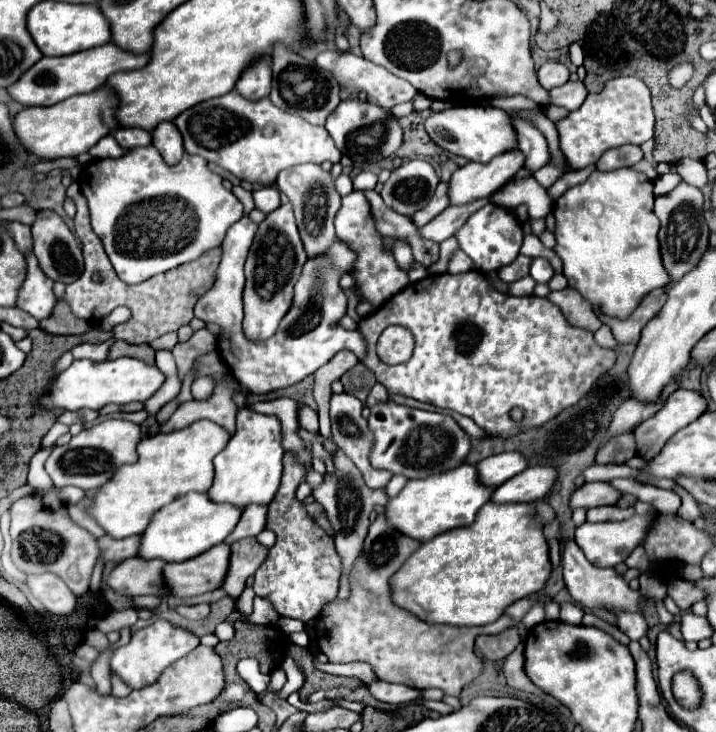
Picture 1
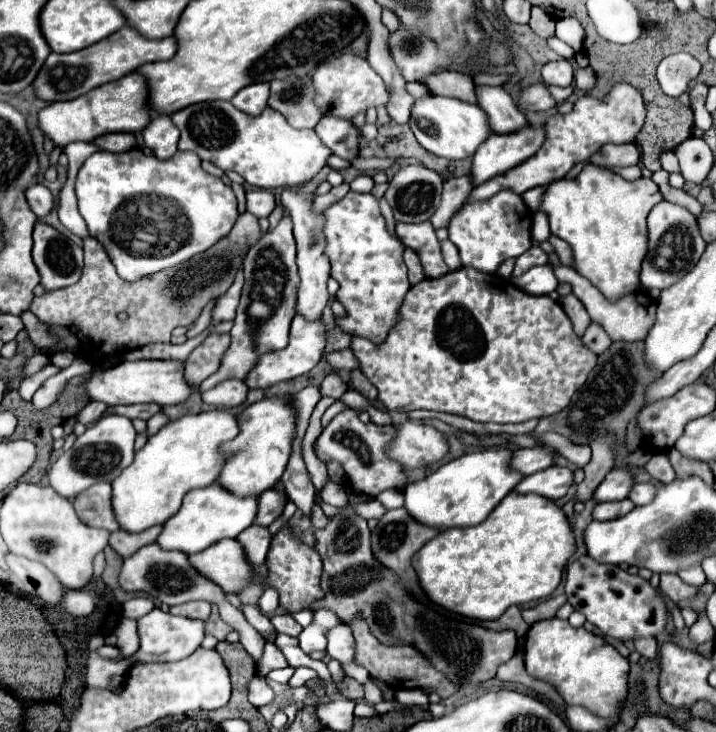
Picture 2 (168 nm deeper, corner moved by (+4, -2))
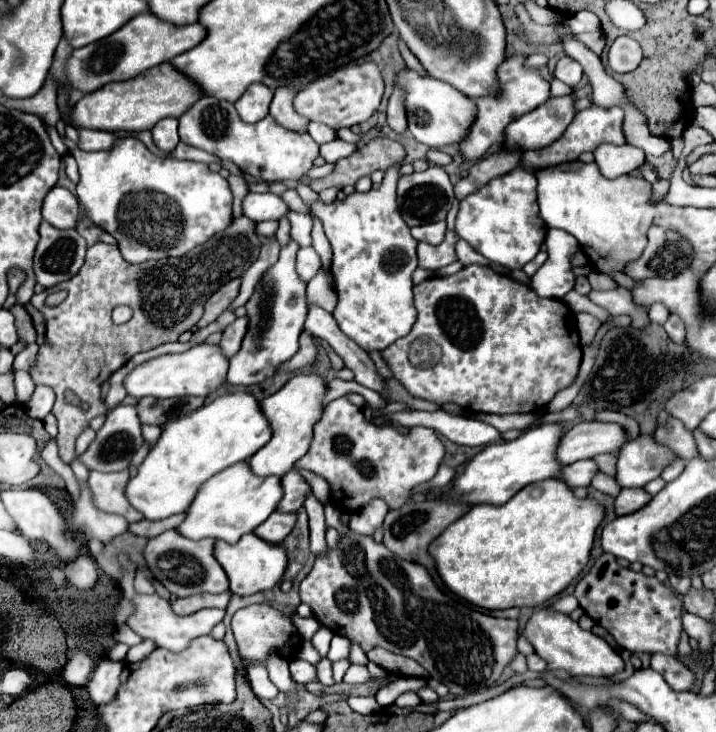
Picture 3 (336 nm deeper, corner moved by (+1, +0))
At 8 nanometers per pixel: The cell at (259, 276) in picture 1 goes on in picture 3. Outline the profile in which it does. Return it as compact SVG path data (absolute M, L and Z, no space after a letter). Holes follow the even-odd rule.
M291 240L289 246L281 248L279 260L271 266L255 288L255 294L245 304L249 318L249 332L245 334L241 350L229 360L227 382L233 386L253 386L271 378L277 368L291 360L299 350L299 334L307 316L305 282L295 272L295 256L299 246Z

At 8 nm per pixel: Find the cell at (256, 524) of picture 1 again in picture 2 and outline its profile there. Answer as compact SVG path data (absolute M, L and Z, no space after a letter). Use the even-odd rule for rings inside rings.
M266 490L258 498L258 514L256 514L254 526L270 526L282 514L286 500L288 498L278 494L276 490Z

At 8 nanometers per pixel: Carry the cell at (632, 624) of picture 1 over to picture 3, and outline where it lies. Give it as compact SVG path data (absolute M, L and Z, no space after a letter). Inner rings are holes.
M653 654L651 656L651 668L655 672L659 672L665 682L681 692L681 690L691 690L695 686L695 674L681 662L681 660L675 660L673 656L665 656L665 654Z

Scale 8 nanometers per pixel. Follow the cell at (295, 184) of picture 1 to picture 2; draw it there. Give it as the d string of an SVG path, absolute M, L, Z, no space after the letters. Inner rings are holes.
M300 186L284 188L280 200L284 208L290 212L290 218L294 222L294 238L298 244L296 264L302 278L302 284L298 288L298 312L308 320L316 320L322 316L322 310L330 298L326 290L326 282L330 278L330 258L326 256L326 236L324 236L326 218L322 212L314 212L314 194L302 192Z

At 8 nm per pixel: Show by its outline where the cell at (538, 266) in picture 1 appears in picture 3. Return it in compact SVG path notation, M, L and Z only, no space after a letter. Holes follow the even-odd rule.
M549 230L545 244L549 258L535 272L535 276L531 276L531 288L543 298L561 300L575 286L571 258L581 246L577 244L577 238L565 230Z

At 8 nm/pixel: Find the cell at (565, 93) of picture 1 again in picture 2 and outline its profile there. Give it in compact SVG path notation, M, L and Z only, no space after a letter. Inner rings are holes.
M534 84L520 94L520 106L526 110L550 110L556 106L556 100L544 84Z

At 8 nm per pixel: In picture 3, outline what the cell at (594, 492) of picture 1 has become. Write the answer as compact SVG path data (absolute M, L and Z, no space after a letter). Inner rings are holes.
M639 434L619 450L617 482L621 488L643 488L673 460L679 460L679 456L673 456L663 444L657 444L653 434Z

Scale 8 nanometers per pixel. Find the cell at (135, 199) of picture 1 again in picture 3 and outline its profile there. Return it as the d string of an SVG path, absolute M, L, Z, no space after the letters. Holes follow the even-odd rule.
M137 138L117 140L117 144L109 150L101 152L83 152L77 146L69 148L69 154L79 164L81 180L77 184L77 198L83 206L83 212L95 226L101 226L105 232L117 238L119 250L131 264L161 260L169 256L183 256L199 244L205 244L217 232L223 232L231 220L231 204L233 194L229 184L217 172L211 172L207 164L175 160L175 158L159 158L147 150L147 146Z

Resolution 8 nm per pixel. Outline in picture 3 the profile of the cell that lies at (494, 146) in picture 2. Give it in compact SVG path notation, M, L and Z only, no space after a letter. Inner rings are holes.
M567 94L567 96L559 96L559 98L549 98L545 104L537 106L533 112L517 118L513 124L507 126L505 130L505 146L509 148L517 148L521 146L521 150L533 150L533 148L543 148L549 146L551 142L555 142L557 138L563 136L563 132L567 130L567 126L573 122L575 112L575 96Z

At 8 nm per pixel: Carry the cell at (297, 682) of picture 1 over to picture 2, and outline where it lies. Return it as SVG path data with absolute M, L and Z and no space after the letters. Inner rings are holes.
M296 668L296 672L294 672L294 676L290 678L290 686L292 688L296 688L296 686L304 686L308 680L312 680L312 678L316 678L318 674L314 672L314 670L310 670L310 668Z

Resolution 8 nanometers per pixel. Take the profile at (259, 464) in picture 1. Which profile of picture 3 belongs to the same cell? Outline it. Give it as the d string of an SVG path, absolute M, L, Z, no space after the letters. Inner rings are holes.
M297 374L279 392L275 392L273 396L269 396L261 402L261 408L273 426L273 436L249 460L251 470L257 472L257 476L285 476L289 470L293 470L295 462L301 456L305 456L305 452L309 450L309 444L313 440L313 424L317 424L317 420L321 420L321 412L325 408L325 404L323 404L325 392L327 392L327 380L323 376Z

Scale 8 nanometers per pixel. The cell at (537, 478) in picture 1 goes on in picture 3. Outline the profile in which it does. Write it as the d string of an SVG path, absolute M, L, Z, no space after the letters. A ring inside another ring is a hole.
M579 460L579 462L569 464L569 466L563 468L561 480L571 488L589 486L597 472L599 472L599 466L595 464L595 460Z

